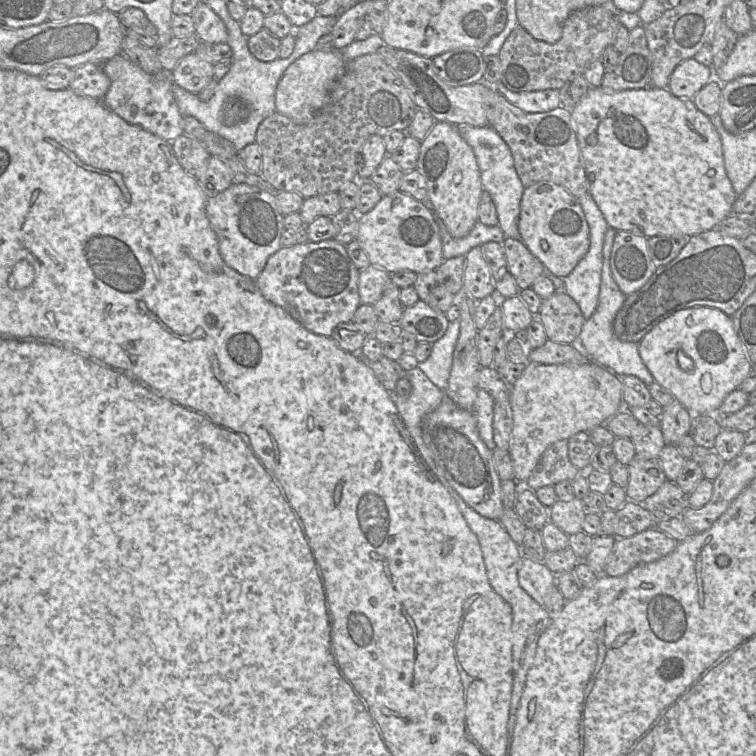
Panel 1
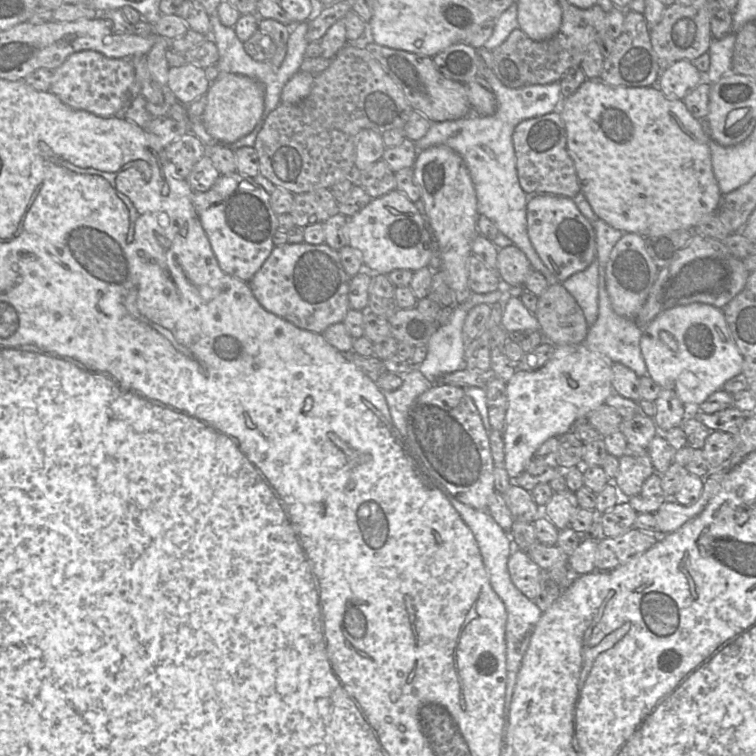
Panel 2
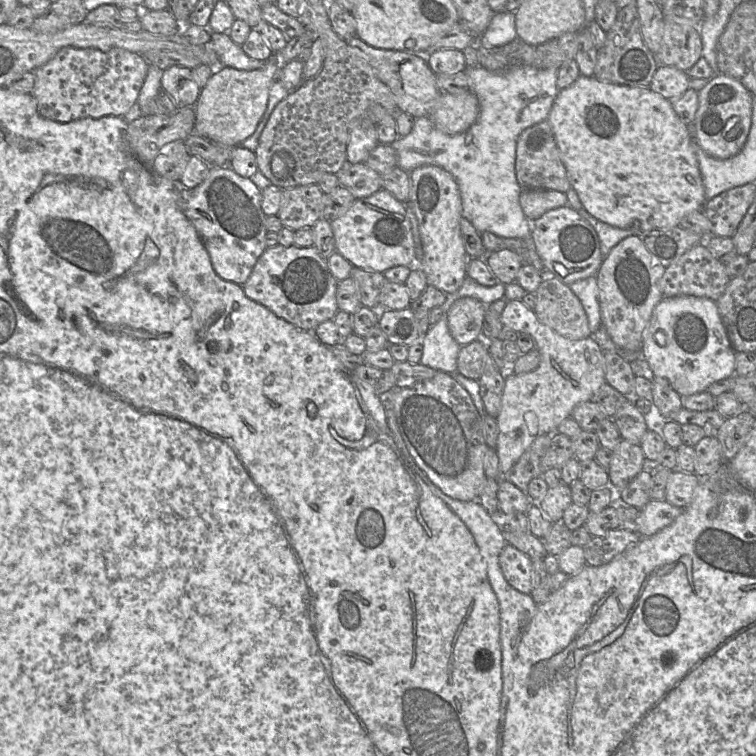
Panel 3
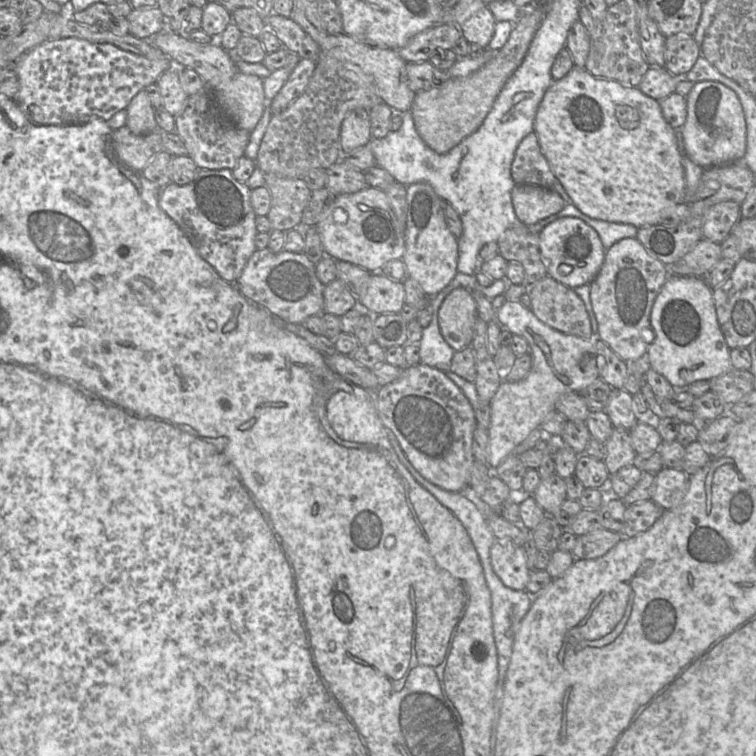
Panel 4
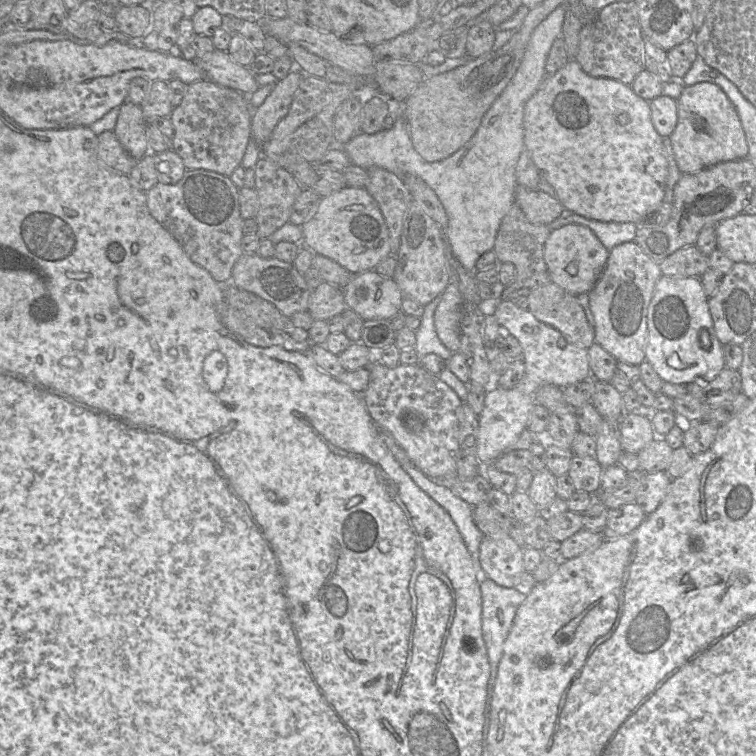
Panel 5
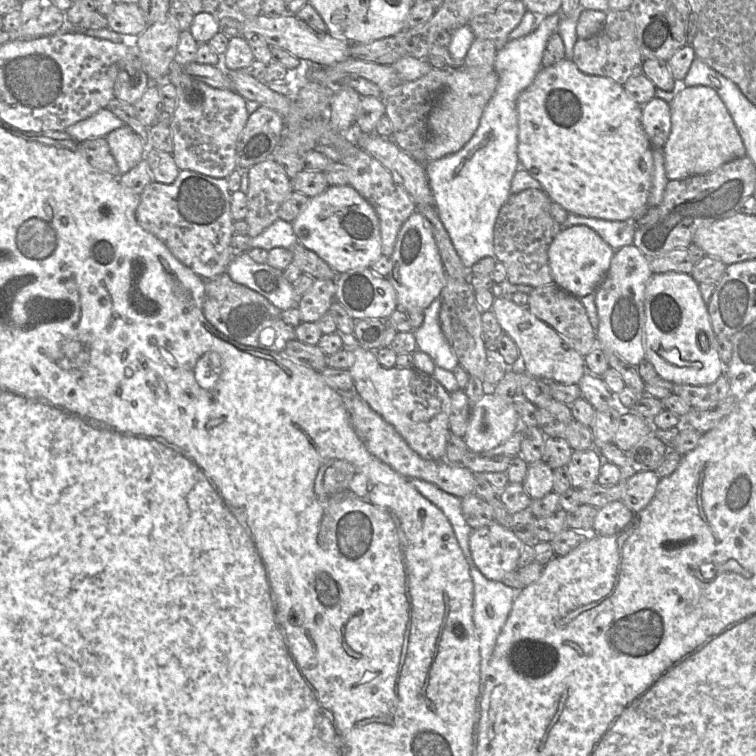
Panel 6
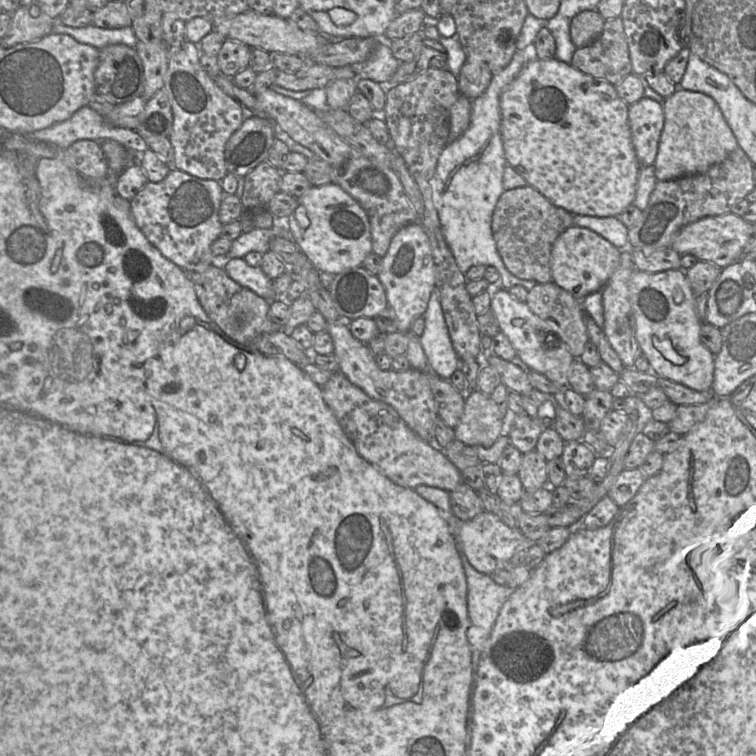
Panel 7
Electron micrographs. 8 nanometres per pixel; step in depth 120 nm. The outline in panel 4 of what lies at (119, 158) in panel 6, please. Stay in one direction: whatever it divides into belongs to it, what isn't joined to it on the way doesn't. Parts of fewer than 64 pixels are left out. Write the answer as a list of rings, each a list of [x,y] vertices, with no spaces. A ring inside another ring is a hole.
[[[144,89],[139,91],[125,109],[127,111],[126,126],[136,135],[146,135],[160,130],[155,120],[154,109],[146,91]]]

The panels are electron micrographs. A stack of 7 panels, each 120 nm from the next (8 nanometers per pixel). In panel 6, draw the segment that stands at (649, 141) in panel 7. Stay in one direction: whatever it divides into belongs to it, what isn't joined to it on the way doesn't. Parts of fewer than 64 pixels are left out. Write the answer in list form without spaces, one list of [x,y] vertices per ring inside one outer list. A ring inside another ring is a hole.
[[[657,97],[644,104],[642,126],[652,147],[663,147],[671,131],[670,104]]]

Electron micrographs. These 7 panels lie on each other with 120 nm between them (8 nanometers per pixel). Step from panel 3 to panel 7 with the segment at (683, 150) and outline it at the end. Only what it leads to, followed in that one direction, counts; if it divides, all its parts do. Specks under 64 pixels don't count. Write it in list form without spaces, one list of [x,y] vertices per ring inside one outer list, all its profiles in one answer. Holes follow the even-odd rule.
[[[533,58],[528,61],[518,76],[507,86],[500,97],[501,126],[500,133],[503,142],[504,154],[507,164],[513,167],[528,183],[538,190],[556,207],[561,207],[571,214],[616,217],[628,206],[633,205],[636,194],[636,184],[641,167],[632,144],[628,121],[629,105],[618,95],[616,88],[603,78],[595,78],[583,73],[571,64],[556,58],[540,60]]]

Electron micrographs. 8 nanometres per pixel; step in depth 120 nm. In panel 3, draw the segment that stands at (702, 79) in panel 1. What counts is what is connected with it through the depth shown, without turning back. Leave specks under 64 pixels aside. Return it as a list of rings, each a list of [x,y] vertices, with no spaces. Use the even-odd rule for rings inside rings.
[[[659,65],[649,87],[666,99],[675,100],[689,89],[690,79],[686,71]]]

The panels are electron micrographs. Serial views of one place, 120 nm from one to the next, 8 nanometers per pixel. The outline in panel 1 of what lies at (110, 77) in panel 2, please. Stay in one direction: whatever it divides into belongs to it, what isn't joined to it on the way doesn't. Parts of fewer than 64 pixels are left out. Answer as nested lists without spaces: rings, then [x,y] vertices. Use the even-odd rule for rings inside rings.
[[[85,63],[74,68],[74,77],[68,88],[76,94],[102,101],[110,86],[110,80],[102,65]]]

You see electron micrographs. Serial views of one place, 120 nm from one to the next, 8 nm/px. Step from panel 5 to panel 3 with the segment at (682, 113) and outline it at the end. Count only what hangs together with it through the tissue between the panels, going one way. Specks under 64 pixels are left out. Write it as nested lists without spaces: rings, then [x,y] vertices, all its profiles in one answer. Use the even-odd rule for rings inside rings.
[[[721,73],[710,78],[698,91],[698,109],[695,114],[695,141],[710,156],[728,159],[744,147],[752,122],[753,95],[739,81]]]

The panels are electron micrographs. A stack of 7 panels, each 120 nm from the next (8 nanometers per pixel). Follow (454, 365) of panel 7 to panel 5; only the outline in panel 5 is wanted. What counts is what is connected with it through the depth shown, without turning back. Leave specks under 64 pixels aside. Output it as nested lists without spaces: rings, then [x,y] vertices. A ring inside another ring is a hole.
[[[441,295],[424,306],[421,325],[418,330],[416,330],[415,350],[419,357],[427,354],[436,354],[446,362],[452,357],[453,352],[447,349],[441,342],[434,324],[434,313],[440,300]]]

